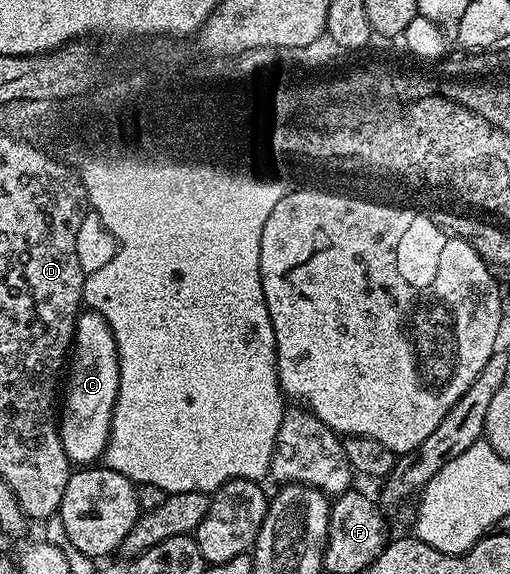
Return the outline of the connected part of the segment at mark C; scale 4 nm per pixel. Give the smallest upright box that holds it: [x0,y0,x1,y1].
[58,310,120,465]

